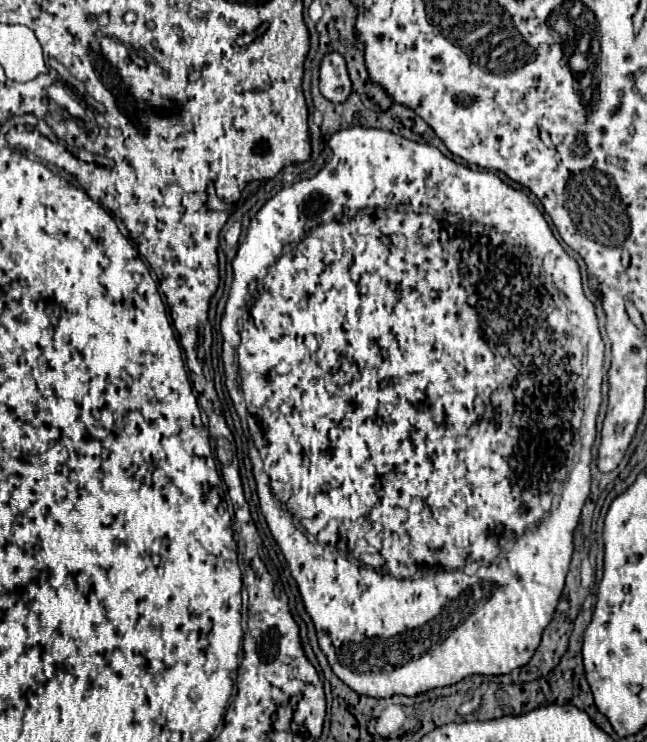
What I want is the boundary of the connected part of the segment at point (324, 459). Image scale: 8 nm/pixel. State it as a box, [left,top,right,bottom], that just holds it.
[220,126,604,698]

